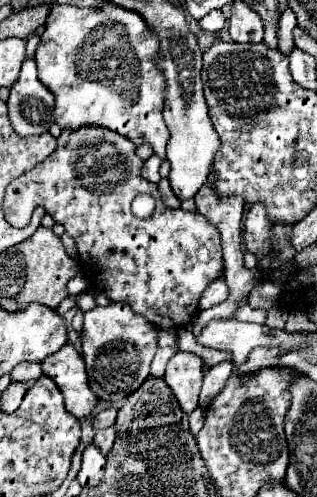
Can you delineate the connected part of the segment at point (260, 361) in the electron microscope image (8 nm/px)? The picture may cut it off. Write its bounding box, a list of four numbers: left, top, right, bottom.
[238,349,278,375]

